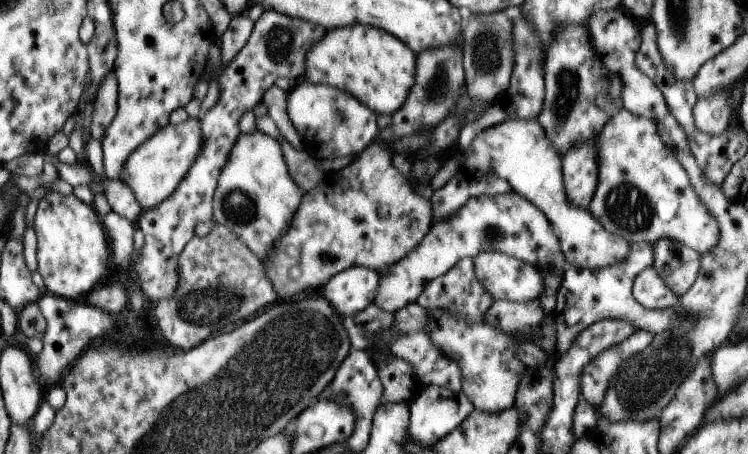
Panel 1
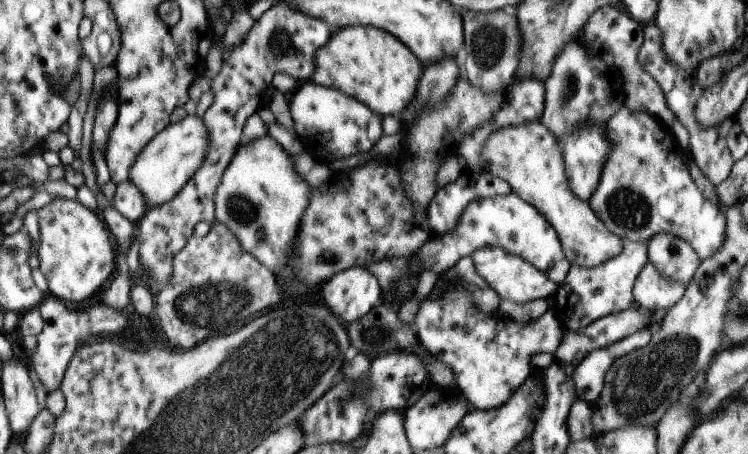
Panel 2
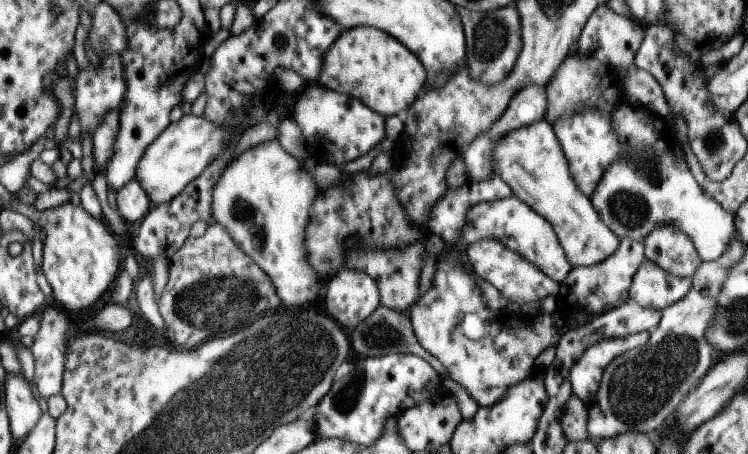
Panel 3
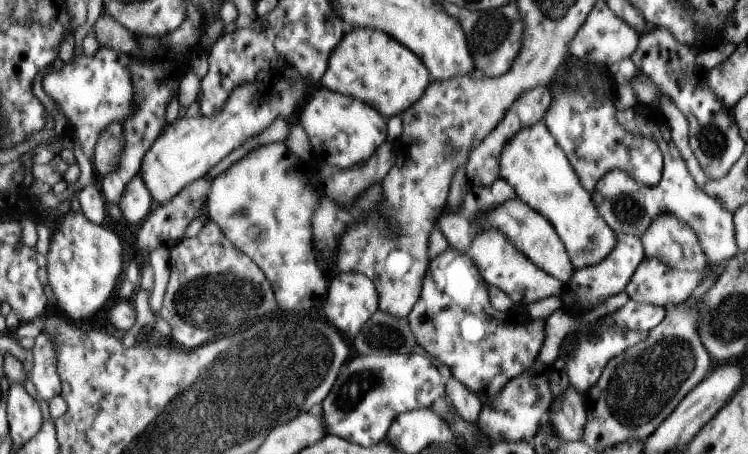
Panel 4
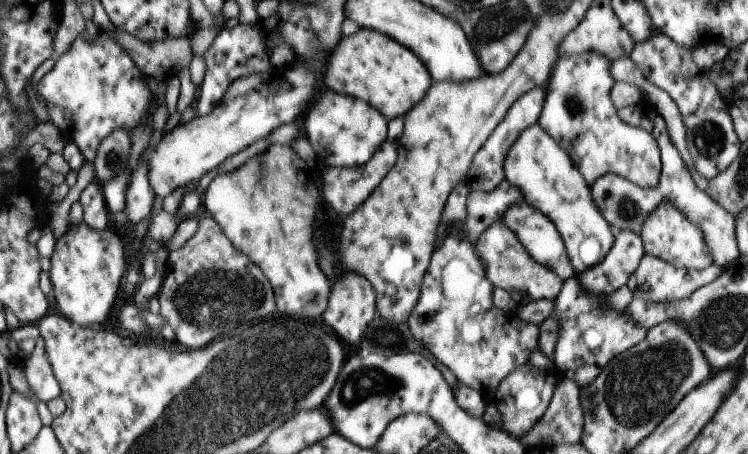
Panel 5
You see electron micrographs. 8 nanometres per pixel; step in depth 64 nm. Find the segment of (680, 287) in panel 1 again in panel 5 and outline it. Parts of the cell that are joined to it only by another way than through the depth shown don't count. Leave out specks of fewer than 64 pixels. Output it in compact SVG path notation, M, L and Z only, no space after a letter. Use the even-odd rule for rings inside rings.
M660 202L643 221L640 239L644 252L676 267L701 270L713 264L698 226L689 222L671 203Z

